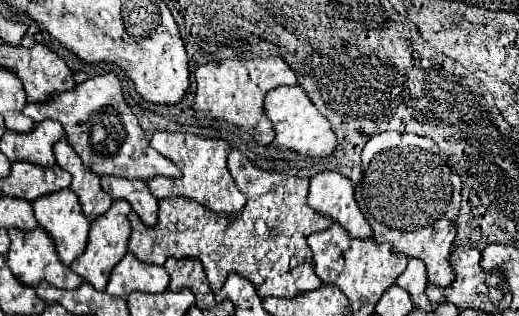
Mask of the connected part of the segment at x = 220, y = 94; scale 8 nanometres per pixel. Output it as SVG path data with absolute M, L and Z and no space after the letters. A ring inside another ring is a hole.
M259 56L251 60L221 60L203 64L195 72L197 92L193 110L197 118L219 118L237 124L255 136L255 140L263 146L269 146L275 138L273 122L265 114L265 94L283 84L297 84L295 72L287 66L287 62L279 56Z

